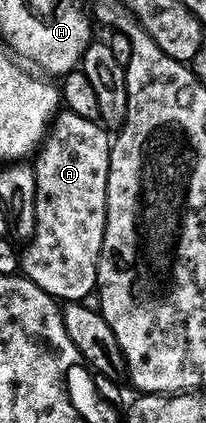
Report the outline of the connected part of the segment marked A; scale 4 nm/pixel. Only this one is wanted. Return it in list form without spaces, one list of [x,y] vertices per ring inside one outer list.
[[[66,110],[60,111],[51,121],[42,144],[37,149],[37,155],[33,160],[35,170],[35,231],[30,237],[27,249],[21,252],[21,272],[28,280],[31,280],[41,290],[45,290],[50,296],[59,302],[82,302],[87,295],[94,293],[95,279],[97,278],[97,266],[99,265],[99,251],[103,241],[103,232],[107,229],[107,175],[109,174],[109,158],[111,157],[112,137],[108,129],[102,123],[81,118],[81,114],[73,114]]]

